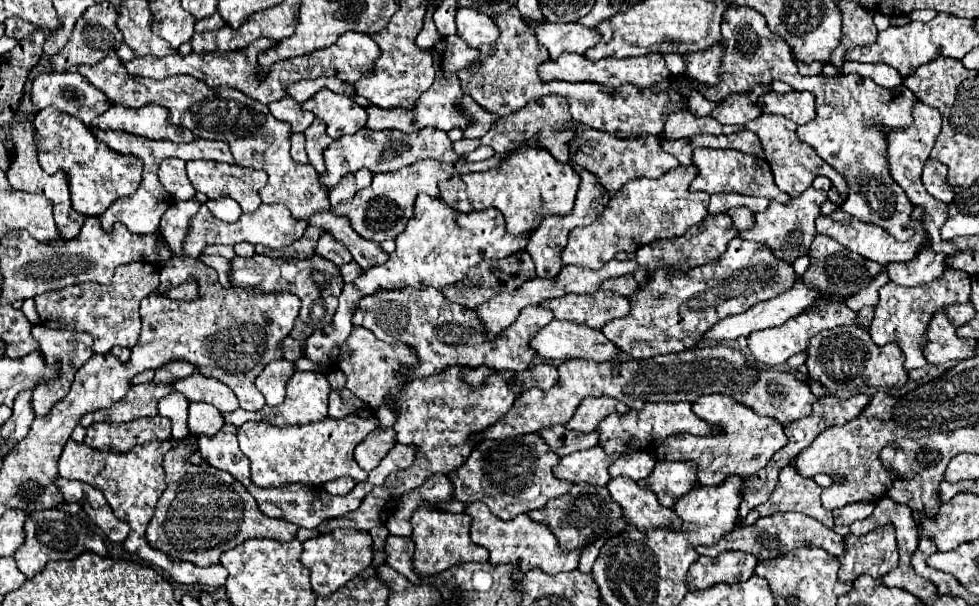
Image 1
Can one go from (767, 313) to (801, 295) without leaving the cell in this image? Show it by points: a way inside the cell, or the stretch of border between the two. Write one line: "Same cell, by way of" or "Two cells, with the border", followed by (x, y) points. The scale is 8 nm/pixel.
Same cell, by way of (773, 309)

